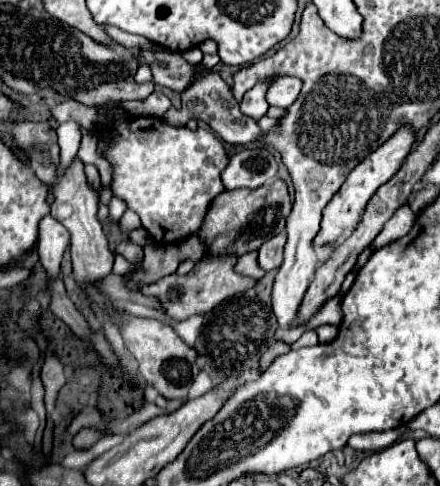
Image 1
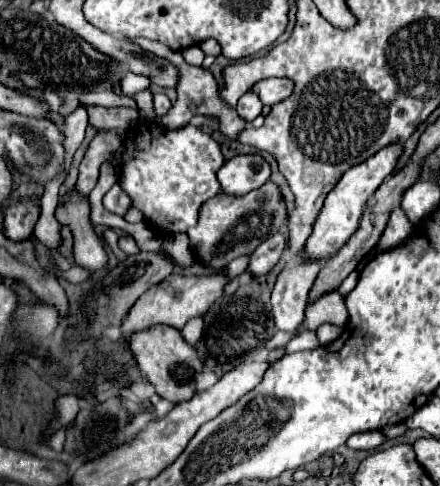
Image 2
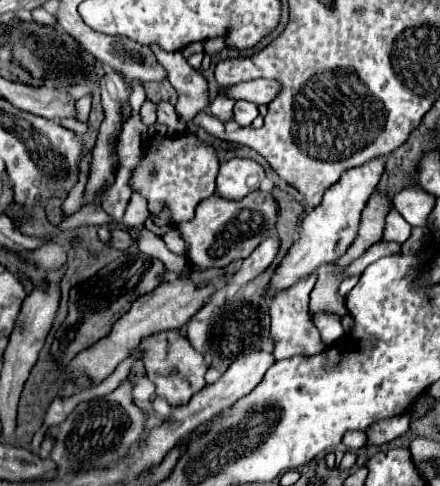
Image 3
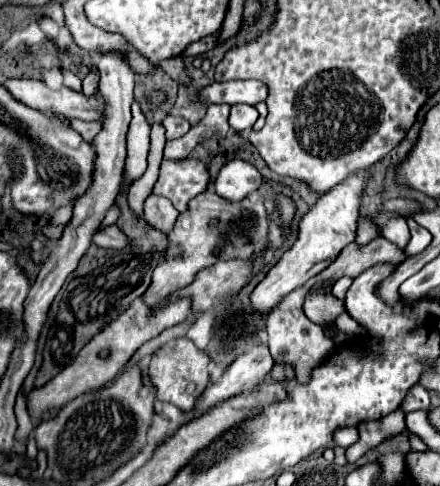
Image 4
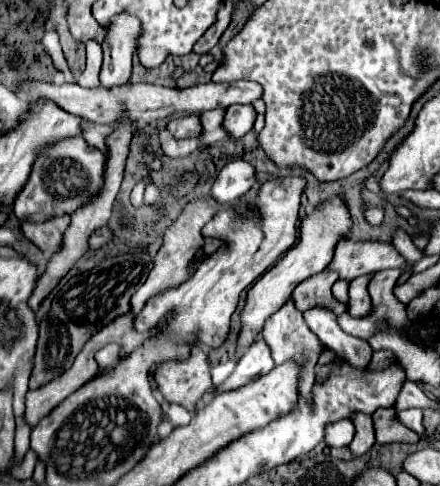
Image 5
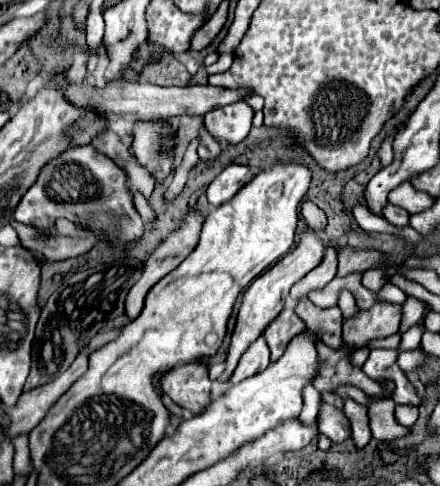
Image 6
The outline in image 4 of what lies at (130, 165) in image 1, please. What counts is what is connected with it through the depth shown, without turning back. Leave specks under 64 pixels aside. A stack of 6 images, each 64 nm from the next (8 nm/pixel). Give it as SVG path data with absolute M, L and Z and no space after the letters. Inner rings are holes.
M162 160L158 182L154 184L154 194L172 200L178 212L184 212L188 200L208 186L208 170L198 160Z

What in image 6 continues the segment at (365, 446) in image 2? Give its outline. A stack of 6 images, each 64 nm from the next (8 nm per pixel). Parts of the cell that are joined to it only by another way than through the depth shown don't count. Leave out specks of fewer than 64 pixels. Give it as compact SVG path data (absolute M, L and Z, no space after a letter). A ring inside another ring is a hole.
M320 400L318 408L318 430L326 434L332 442L342 442L350 436L350 422L344 416L342 410L334 408L332 404L326 404Z

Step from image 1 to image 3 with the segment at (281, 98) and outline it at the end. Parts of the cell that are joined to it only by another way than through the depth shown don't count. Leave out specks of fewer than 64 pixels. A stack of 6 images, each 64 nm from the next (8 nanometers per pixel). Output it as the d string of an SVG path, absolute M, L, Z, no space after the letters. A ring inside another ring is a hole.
M248 80L248 82L220 88L218 94L228 96L230 100L248 100L254 104L268 104L278 90L280 88L274 80Z

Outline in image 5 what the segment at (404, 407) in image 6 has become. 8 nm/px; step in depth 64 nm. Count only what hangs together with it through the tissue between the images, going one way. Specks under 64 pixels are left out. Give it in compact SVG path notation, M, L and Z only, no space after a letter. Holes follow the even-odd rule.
M418 408L398 410L398 420L400 420L404 426L412 428L414 432L418 432L418 434L424 432L424 426L422 426L422 410L418 410Z

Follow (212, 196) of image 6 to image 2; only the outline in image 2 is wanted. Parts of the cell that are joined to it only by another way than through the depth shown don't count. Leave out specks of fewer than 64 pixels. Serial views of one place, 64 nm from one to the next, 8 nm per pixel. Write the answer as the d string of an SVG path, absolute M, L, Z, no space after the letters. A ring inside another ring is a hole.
M234 156L218 170L218 182L224 194L244 196L260 188L270 178L270 166L262 156Z

